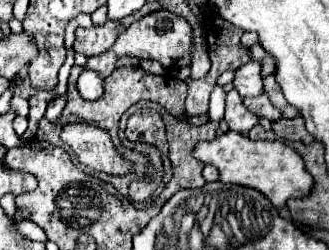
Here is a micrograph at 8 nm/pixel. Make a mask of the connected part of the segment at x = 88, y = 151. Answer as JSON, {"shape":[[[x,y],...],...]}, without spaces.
{"shape":[[[65,125],[61,139],[75,152],[78,160],[89,169],[111,175],[125,175],[131,165],[115,151],[107,131],[95,125]]]}

